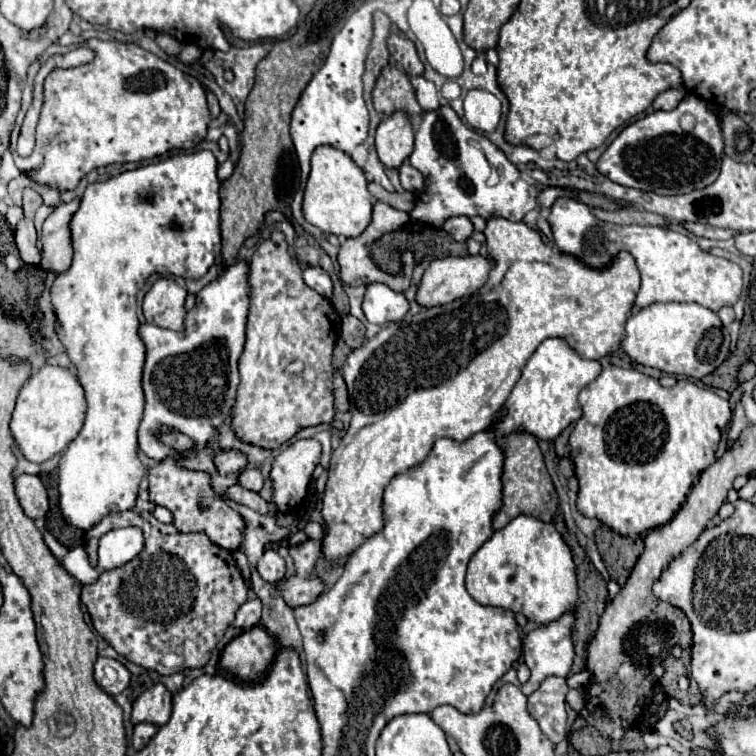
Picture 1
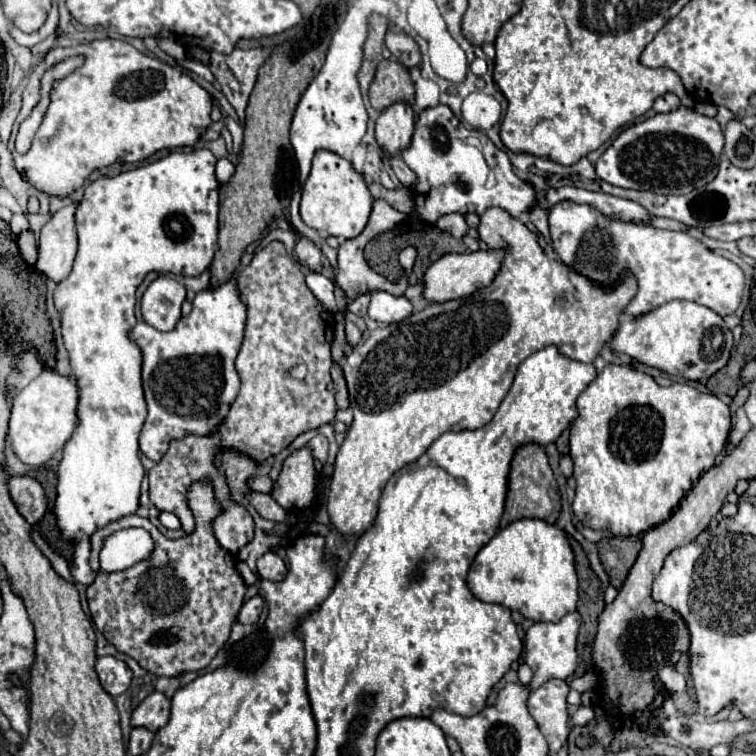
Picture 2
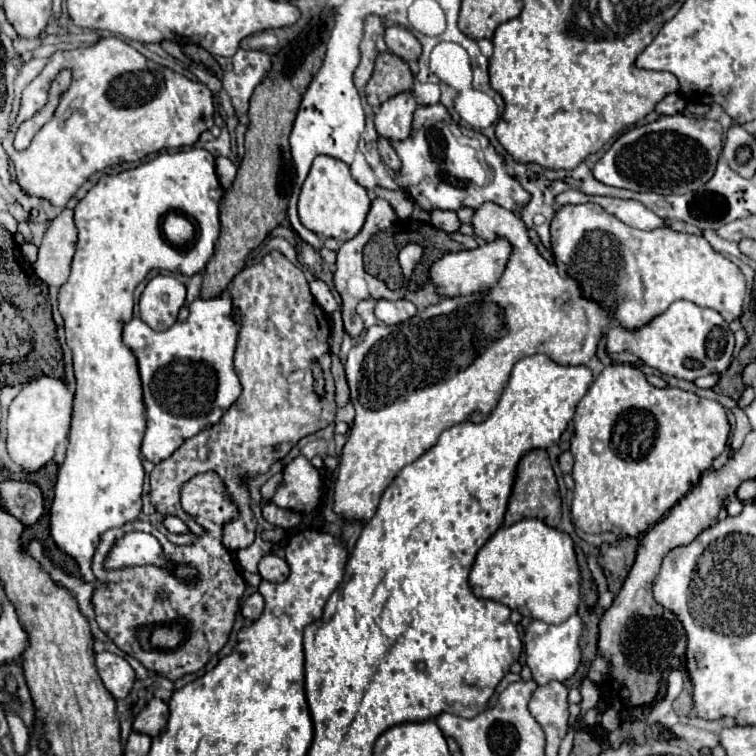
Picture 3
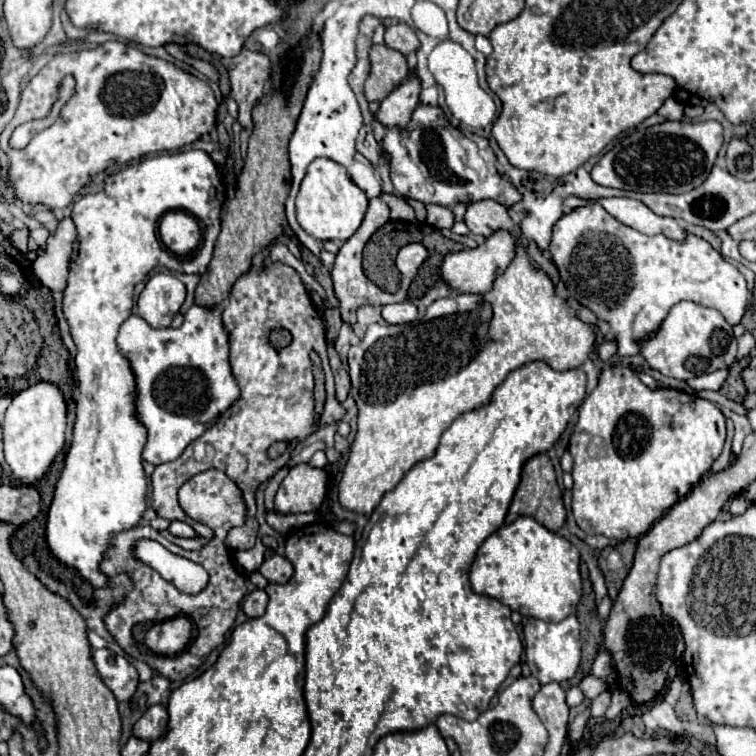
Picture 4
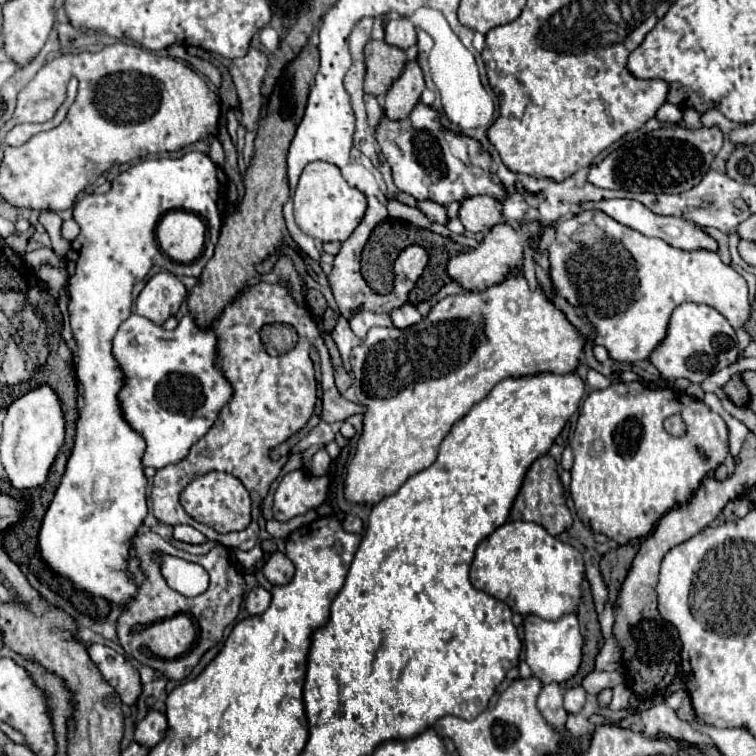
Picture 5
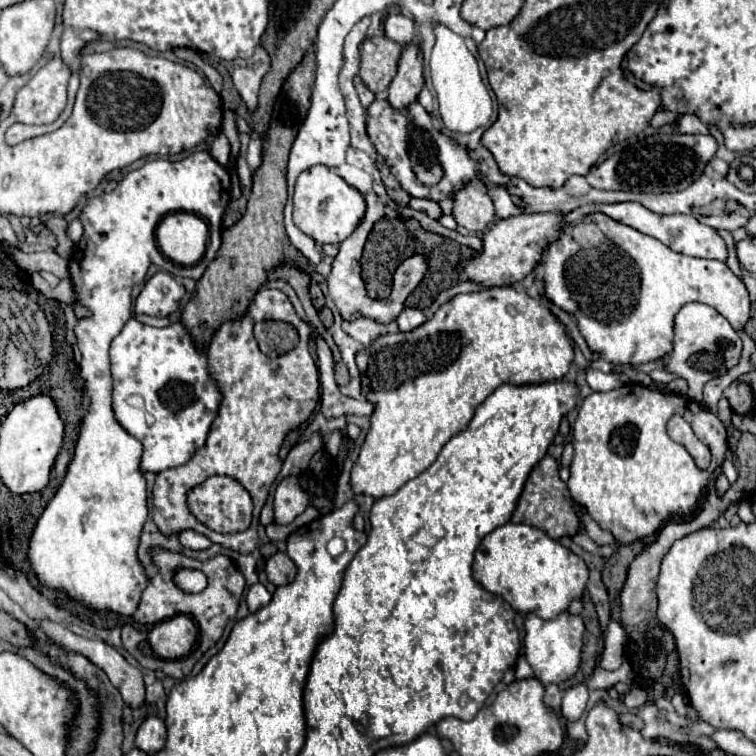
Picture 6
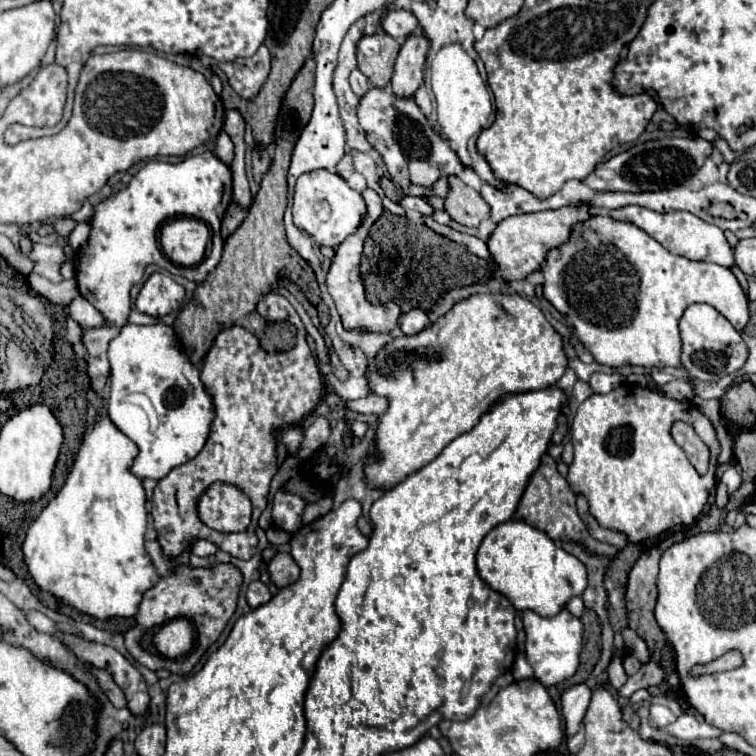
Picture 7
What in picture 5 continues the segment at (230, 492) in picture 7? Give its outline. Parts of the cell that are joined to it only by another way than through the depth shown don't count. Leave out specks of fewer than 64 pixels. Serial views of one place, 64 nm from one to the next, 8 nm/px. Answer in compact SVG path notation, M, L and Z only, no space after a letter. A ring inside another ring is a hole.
M208 472L198 476L182 490L180 502L193 519L202 524L210 524L210 528L222 534L242 530L250 524L250 496L242 482L226 472Z

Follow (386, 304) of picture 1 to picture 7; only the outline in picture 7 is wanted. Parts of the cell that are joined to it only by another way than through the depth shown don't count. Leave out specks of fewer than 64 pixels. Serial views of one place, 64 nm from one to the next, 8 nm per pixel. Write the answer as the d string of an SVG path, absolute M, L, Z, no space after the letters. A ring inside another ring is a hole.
M410 310L406 314L400 316L400 328L404 334L418 334L420 330L424 330L430 324L428 316L422 310Z

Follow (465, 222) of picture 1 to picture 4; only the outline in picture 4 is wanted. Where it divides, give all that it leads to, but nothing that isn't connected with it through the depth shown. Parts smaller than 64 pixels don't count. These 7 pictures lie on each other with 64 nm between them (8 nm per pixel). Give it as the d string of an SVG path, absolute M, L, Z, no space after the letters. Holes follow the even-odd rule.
M428 204L428 224L432 224L434 228L452 228L454 226L454 214L450 208L444 206L436 206L436 204Z

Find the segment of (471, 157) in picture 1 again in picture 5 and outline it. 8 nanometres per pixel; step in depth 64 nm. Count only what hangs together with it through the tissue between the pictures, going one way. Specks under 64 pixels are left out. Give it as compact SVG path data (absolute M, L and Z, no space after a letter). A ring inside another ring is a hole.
M416 104L416 108L410 112L410 116L400 122L382 118L380 126L376 130L376 140L380 144L380 150L386 158L386 162L392 168L392 178L394 178L396 188L400 192L414 196L416 200L434 200L434 202L446 206L450 202L460 202L460 200L466 200L468 196L480 196L480 194L488 194L496 200L504 200L504 196L508 196L508 192L504 192L504 184L494 182L492 172L490 172L492 158L482 148L480 142L472 140L472 144L468 146L470 164L476 164L482 168L482 172L478 172L478 174L472 172L460 158L456 158L452 154L450 144L446 140L446 130L440 122L440 112L434 110L432 106ZM432 168L440 172L438 182L430 180L428 172Z

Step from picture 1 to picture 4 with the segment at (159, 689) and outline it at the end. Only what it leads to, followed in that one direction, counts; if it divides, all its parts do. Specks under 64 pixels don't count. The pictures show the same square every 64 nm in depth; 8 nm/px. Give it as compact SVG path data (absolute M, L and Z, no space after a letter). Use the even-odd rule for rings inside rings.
M154 704L134 724L134 736L152 742L152 740L156 740L158 736L162 736L166 732L166 726L168 726L168 712L166 712L166 708L160 706L160 704Z

